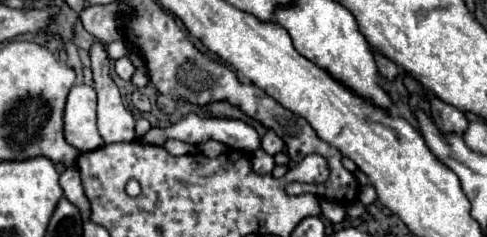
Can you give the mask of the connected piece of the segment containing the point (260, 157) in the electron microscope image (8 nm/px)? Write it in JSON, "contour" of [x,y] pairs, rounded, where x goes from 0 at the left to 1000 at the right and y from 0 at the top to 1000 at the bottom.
{"contour":[[[526,633],[522,667],[517,667],[517,692],[522,692],[522,726],[550,734],[563,709],[563,667],[554,650],[546,650],[542,633]]]}

